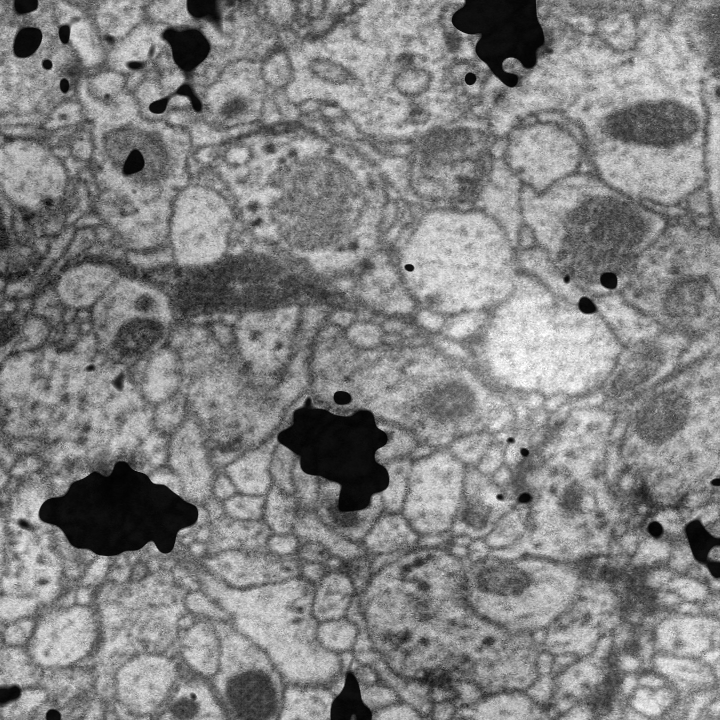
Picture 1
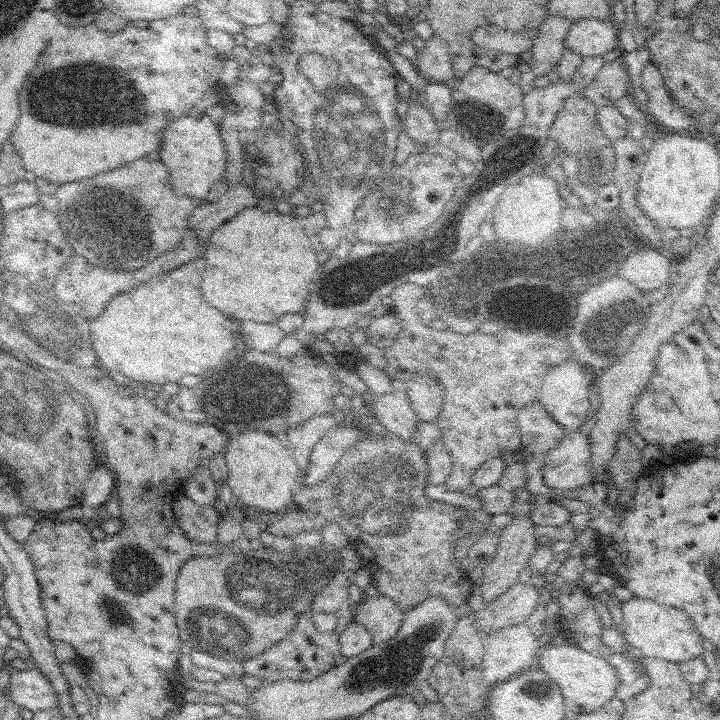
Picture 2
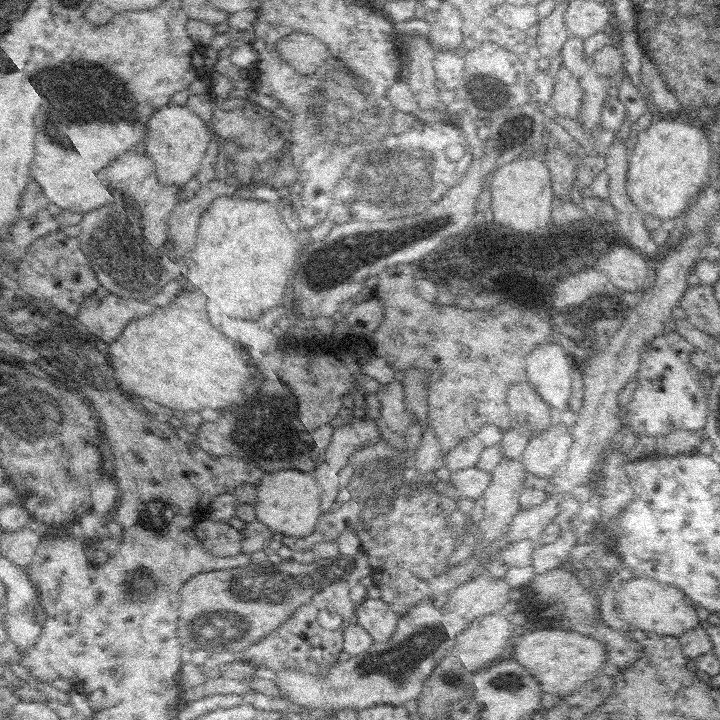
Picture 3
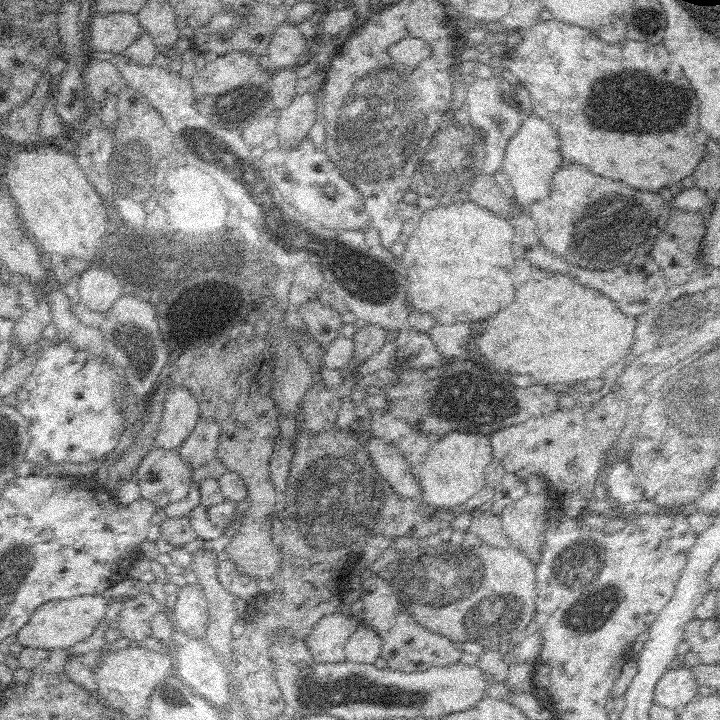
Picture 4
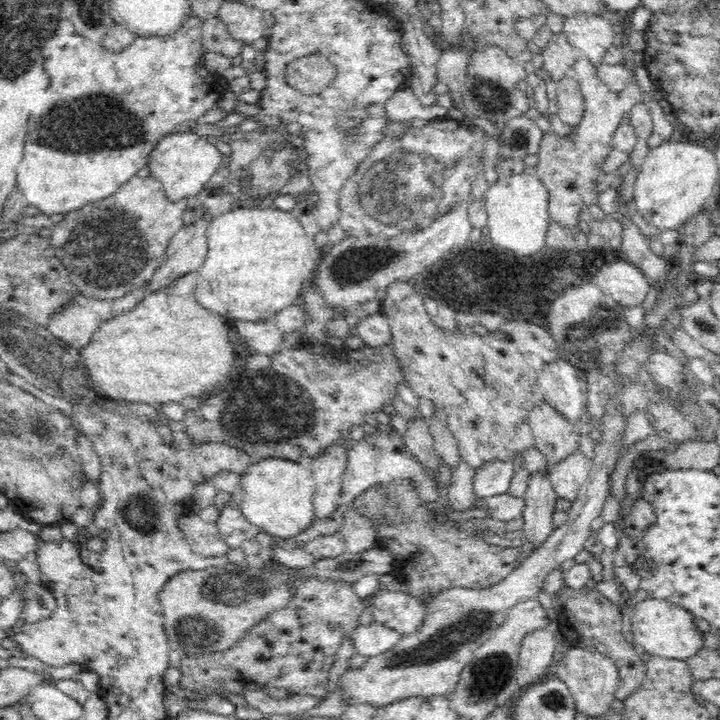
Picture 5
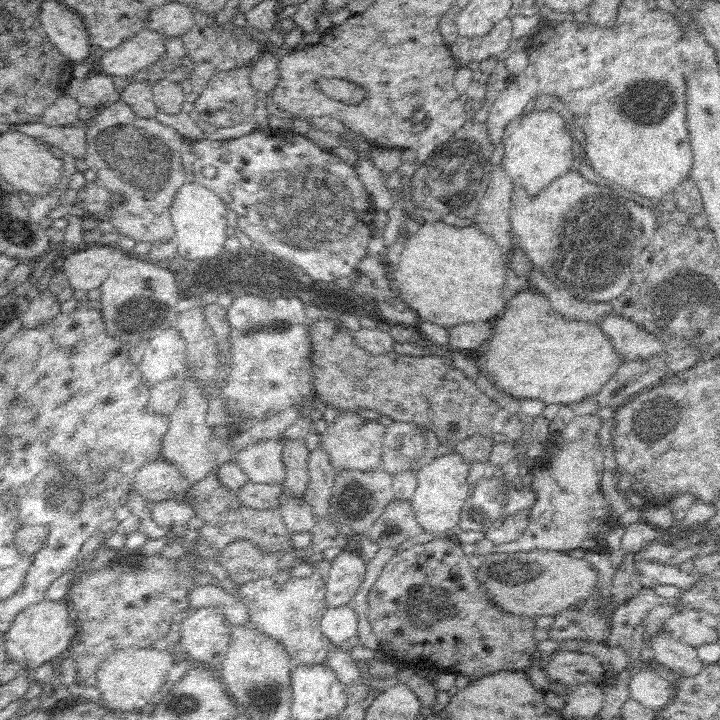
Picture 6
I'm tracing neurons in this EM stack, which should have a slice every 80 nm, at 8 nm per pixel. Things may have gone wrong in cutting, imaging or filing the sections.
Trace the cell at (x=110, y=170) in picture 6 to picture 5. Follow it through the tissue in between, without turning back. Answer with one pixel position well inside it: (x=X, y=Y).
(x=571, y=169)

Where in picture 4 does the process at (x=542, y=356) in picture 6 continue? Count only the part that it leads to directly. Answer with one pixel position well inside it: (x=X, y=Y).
(x=559, y=332)

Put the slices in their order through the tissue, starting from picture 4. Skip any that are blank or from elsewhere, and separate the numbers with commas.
4, 2, 3, 5, 1, 6

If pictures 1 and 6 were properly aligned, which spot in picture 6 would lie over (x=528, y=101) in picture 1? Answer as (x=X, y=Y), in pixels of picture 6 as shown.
(x=523, y=95)

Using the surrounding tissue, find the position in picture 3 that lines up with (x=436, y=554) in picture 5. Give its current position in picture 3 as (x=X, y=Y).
(x=395, y=533)

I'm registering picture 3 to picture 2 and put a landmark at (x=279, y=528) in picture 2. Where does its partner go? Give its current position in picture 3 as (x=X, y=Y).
(x=300, y=543)

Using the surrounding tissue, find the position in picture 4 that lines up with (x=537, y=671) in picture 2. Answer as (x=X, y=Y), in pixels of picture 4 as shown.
(x=176, y=682)

